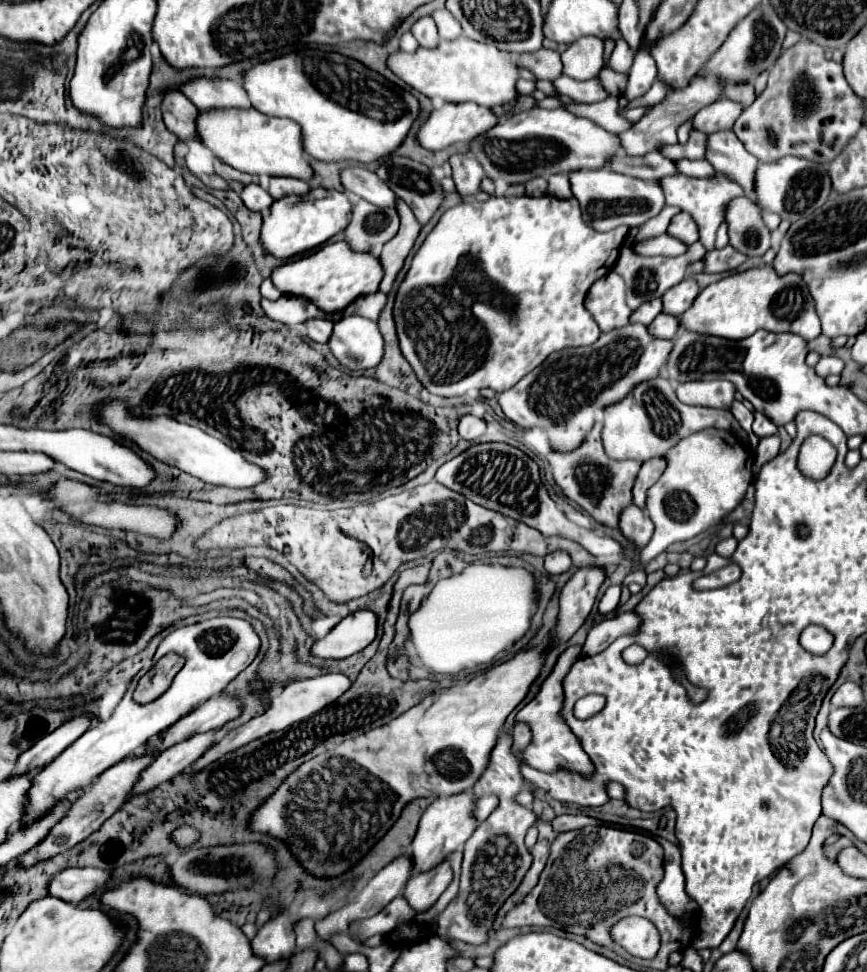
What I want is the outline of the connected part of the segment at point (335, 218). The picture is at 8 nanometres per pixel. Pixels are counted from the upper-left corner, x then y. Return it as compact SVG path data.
M316 187L308 191L306 195L288 195L272 203L270 215L264 217L262 223L262 245L268 253L280 259L288 259L300 253L306 253L336 233L344 231L350 223L350 211L352 203L350 199L334 189L322 189Z

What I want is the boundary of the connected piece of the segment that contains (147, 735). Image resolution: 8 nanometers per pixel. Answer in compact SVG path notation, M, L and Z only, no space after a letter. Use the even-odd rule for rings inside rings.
M214 617L174 629L162 639L158 647L161 657L169 651L186 657L186 665L174 677L170 689L156 701L138 705L132 699L132 691L138 683L138 679L134 679L108 721L96 723L74 745L62 751L60 757L56 757L50 765L46 765L34 775L34 785L28 793L28 813L32 817L42 815L46 809L58 803L58 799L70 795L72 791L82 791L102 771L106 771L114 763L120 763L122 759L126 759L126 755L138 753L146 741L172 727L178 719L186 717L196 705L204 703L214 695L220 695L226 689L226 685L256 659L260 649L260 637L246 619Z

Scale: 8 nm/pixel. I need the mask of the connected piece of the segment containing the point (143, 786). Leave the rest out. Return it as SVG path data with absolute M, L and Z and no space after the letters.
M208 731L164 749L156 757L156 761L146 771L142 771L140 781L134 785L132 793L150 791L152 787L158 787L160 783L170 781L174 775L190 769L192 763L196 763L214 743L216 743L216 731Z

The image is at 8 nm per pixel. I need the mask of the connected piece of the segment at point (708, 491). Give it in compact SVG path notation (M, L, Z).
M714 427L702 429L682 441L676 443L664 455L666 471L660 479L648 489L646 511L654 521L656 529L650 543L642 549L640 557L642 565L629 573L622 587L636 581L641 587L647 582L644 567L648 559L654 559L674 541L684 541L696 537L712 525L718 525L730 511L734 511L748 491L752 483L752 453L746 449L730 431L718 431Z

